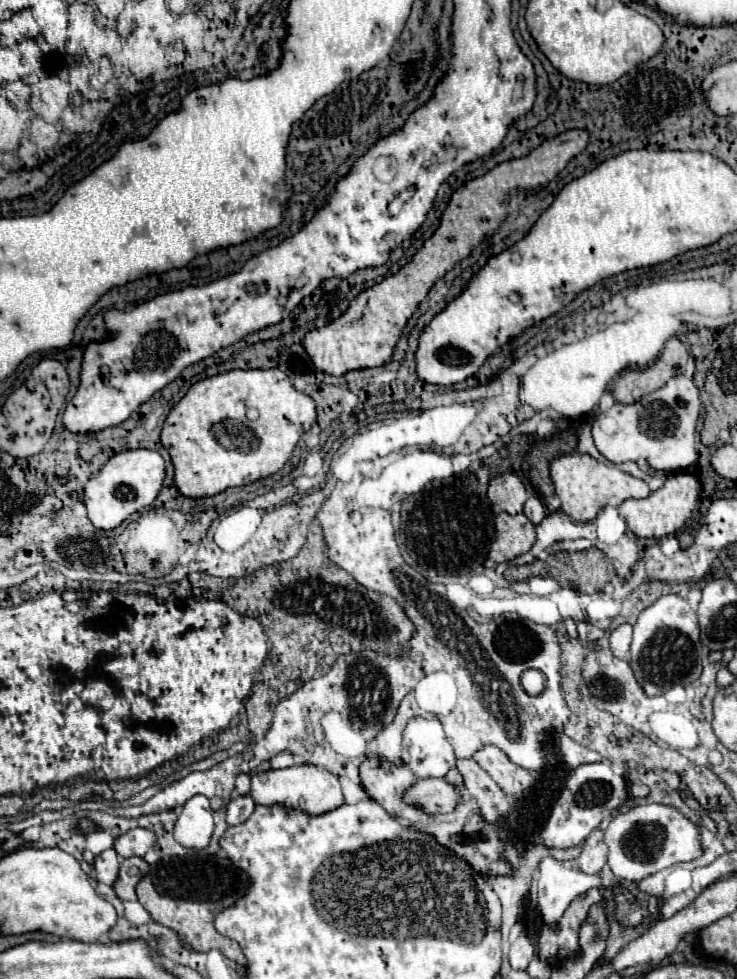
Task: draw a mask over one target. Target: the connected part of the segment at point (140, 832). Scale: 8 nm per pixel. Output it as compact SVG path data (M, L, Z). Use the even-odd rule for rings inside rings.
M135 828L131 832L125 832L123 836L119 836L113 844L113 848L117 850L119 856L123 858L131 858L131 856L145 856L147 850L155 848L157 844L157 836L147 830L147 828Z

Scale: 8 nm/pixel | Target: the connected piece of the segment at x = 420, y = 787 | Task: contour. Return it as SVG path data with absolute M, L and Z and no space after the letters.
M445 778L421 780L419 784L407 790L405 800L419 804L431 814L447 814L455 808L455 802L461 798L461 790L449 784Z

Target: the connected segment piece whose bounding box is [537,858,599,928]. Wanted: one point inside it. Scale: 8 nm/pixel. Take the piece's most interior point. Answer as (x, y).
(559, 885)

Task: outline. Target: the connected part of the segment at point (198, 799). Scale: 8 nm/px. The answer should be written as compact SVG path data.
M201 794L183 804L175 822L175 840L185 848L205 848L213 834L213 816L209 800Z

